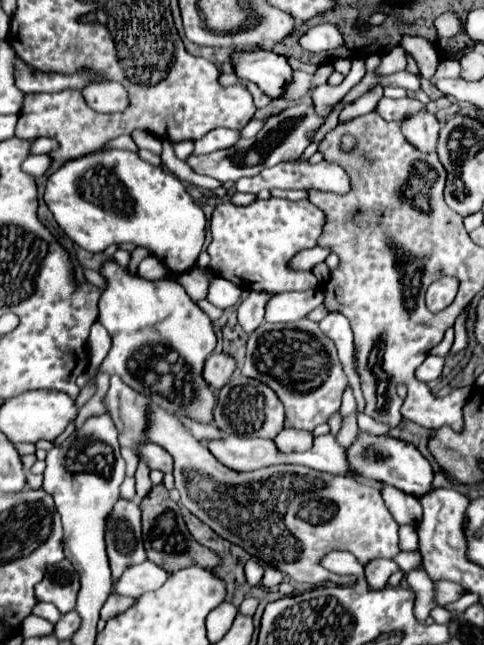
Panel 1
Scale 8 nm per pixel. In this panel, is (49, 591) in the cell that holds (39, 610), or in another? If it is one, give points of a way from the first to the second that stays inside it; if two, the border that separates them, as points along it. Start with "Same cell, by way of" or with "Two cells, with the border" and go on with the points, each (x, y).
Two cells, with the border (38, 602), (54, 604), (59, 609), (59, 612), (62, 615)

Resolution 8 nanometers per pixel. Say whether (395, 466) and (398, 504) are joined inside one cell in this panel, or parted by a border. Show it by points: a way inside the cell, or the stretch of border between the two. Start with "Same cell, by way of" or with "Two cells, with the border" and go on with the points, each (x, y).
Two cells, with the border (378, 484), (391, 484), (391, 486), (395, 486), (395, 488), (399, 488), (399, 490), (403, 490), (403, 492), (406, 492), (411, 496), (418, 497)

